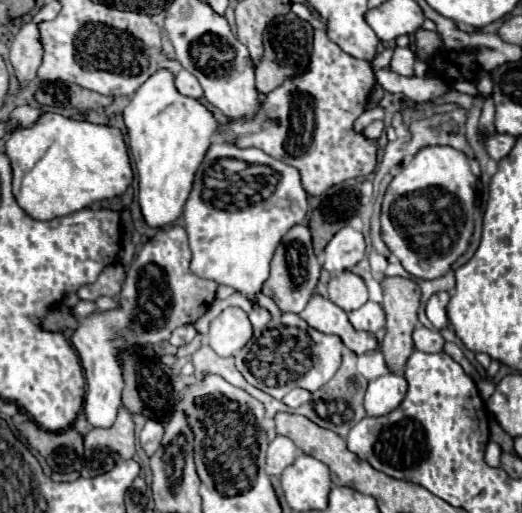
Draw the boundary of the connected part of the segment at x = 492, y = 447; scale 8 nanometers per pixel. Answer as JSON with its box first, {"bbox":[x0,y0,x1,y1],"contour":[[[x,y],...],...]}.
{"bbox":[486,442,500,468],"contour":[[[488,442],[486,446],[486,464],[492,468],[500,466],[500,446],[496,442]]]}

